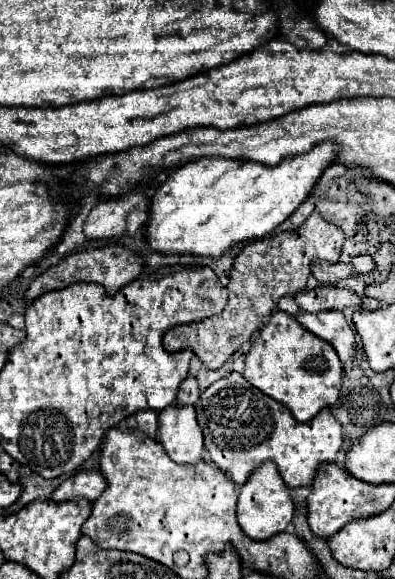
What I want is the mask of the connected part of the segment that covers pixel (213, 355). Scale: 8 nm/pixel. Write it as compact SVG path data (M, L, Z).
M311 214L305 224L293 232L283 232L279 236L247 244L239 252L231 268L227 284L229 300L225 310L187 328L183 324L173 326L163 338L165 350L179 352L189 348L209 370L221 368L225 360L245 342L249 342L253 332L269 320L269 316L277 310L279 298L305 290L309 278L309 264L313 258L327 258L329 262L339 262L343 240L345 234L339 226L323 220L319 214Z

